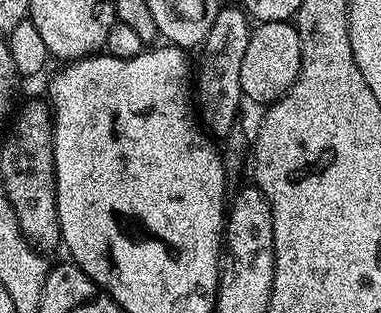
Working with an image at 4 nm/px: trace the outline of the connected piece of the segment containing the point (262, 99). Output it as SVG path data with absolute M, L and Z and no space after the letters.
M269 21L254 28L246 46L241 64L241 89L243 99L270 105L276 103L297 81L301 70L301 37L291 21Z

